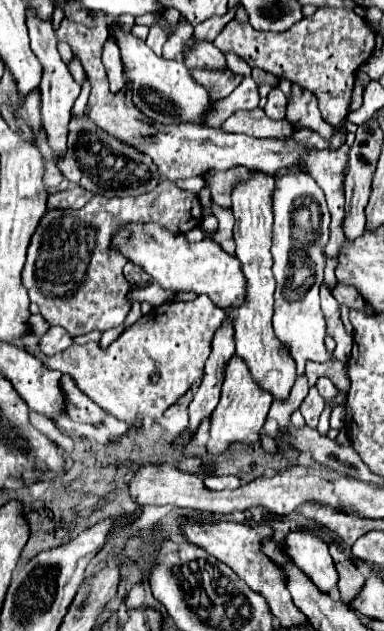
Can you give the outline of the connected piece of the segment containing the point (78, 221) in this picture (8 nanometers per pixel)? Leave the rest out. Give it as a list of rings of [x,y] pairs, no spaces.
[[[164,180],[158,184],[152,192],[130,196],[130,198],[102,198],[94,196],[84,208],[80,210],[46,210],[46,214],[40,218],[40,224],[30,240],[26,264],[22,268],[22,282],[28,290],[28,296],[32,302],[40,306],[42,316],[50,324],[62,326],[72,338],[88,334],[92,330],[106,332],[110,328],[116,328],[124,322],[124,316],[130,310],[130,302],[126,302],[126,294],[130,290],[130,284],[126,282],[122,268],[128,262],[128,258],[112,248],[112,238],[118,230],[124,230],[128,224],[160,224],[166,230],[174,234],[186,234],[188,230],[196,228],[202,222],[202,206],[196,194],[184,192],[176,188],[170,180]]]

